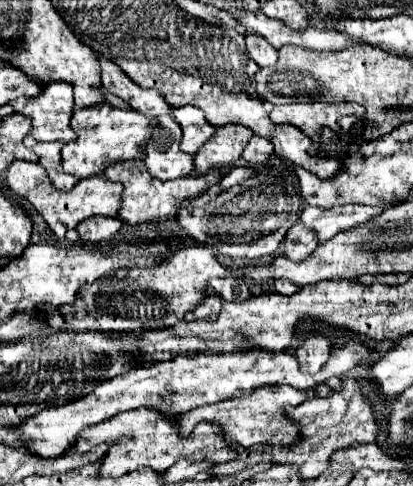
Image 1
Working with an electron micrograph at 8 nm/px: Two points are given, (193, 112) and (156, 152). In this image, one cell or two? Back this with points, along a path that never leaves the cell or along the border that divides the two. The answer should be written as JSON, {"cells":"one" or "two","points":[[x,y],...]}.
{"cells":"two","points":[[171,115],[174,117],[174,120],[181,126],[181,151],[184,151],[185,153],[194,156]]}

